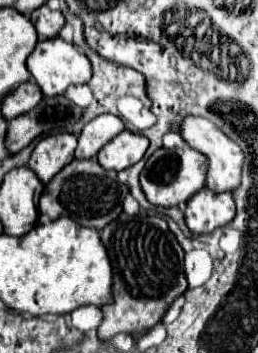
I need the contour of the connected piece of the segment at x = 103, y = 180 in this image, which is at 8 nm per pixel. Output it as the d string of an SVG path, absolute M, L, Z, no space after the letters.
M72 160L46 184L38 208L42 214L50 216L50 220L68 216L82 226L102 230L122 214L120 198L126 194L130 194L130 190L118 180L114 170L104 170L98 160Z

